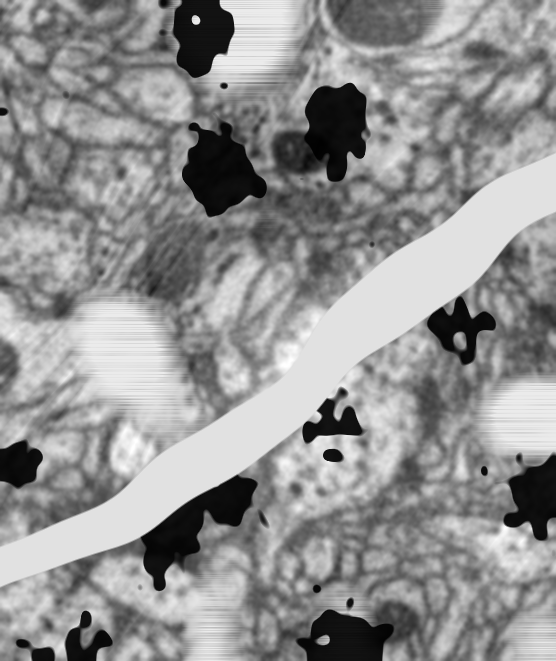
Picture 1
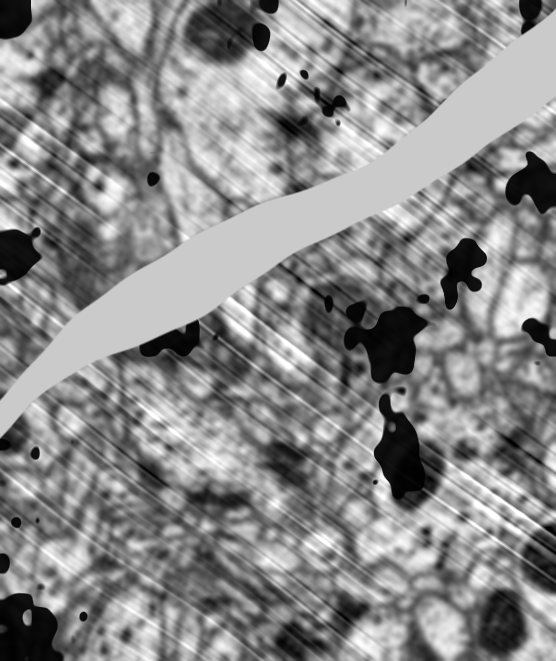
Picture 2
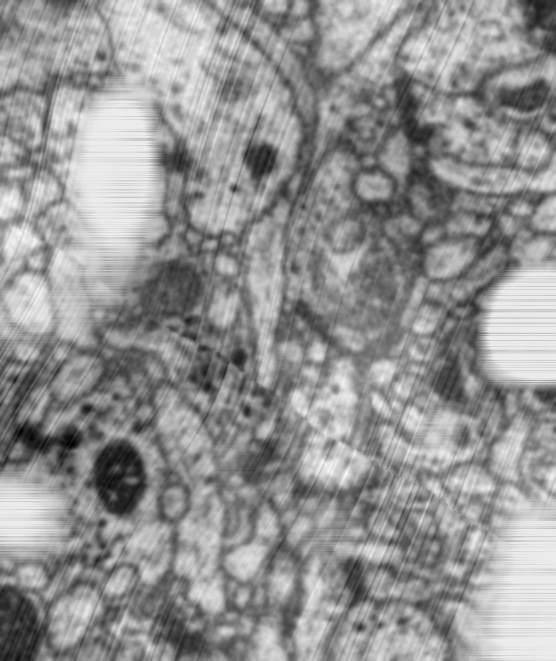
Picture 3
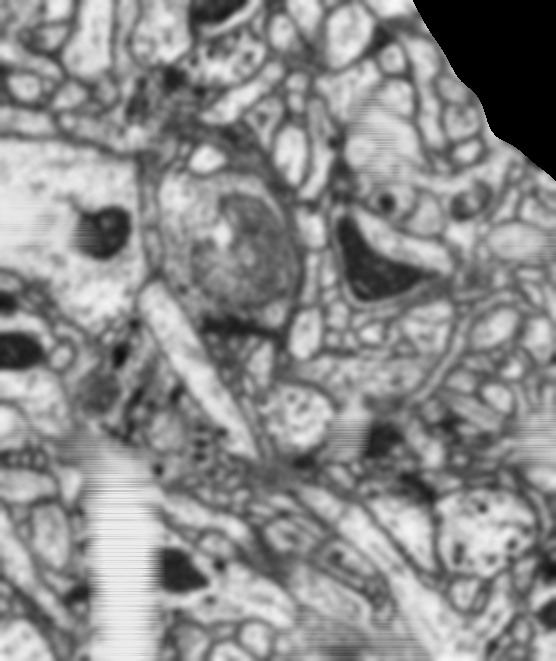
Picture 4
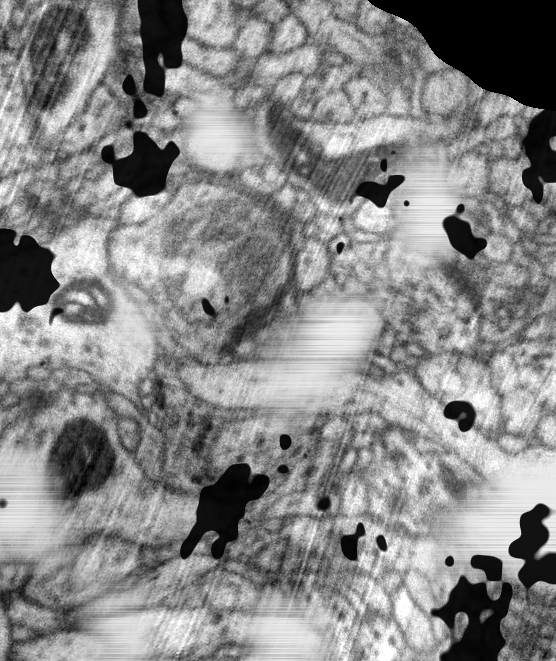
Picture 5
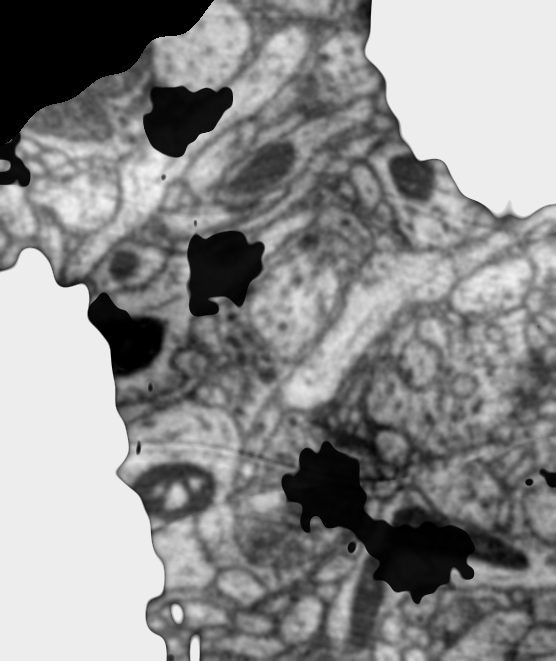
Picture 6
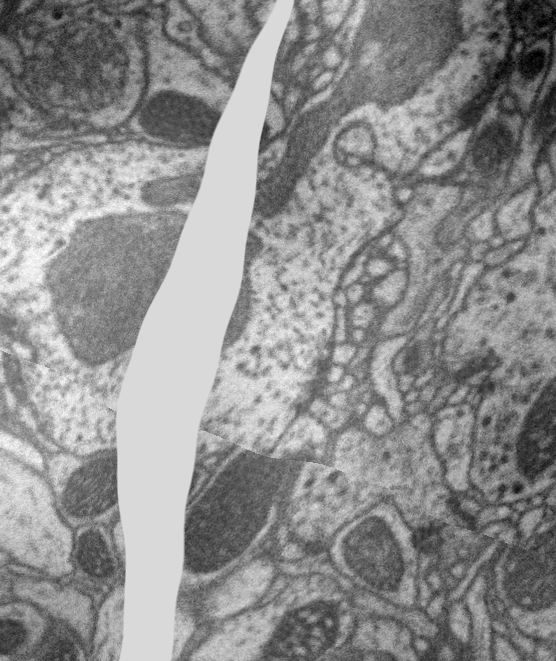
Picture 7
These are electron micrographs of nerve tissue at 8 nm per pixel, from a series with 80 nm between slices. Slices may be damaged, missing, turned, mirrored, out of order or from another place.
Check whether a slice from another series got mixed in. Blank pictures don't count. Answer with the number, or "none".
7

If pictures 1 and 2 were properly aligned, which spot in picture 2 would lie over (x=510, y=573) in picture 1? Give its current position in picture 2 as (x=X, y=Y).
(x=44, y=567)

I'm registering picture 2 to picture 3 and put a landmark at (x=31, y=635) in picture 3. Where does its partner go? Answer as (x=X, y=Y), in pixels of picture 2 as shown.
(x=476, y=633)

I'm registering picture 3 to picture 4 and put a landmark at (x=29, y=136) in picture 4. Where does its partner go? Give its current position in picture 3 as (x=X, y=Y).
(x=252, y=41)

